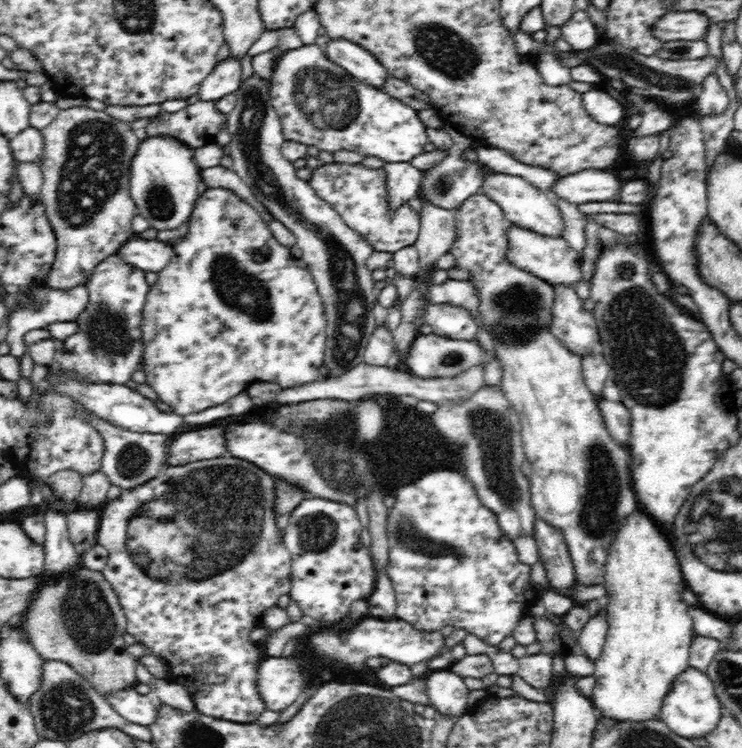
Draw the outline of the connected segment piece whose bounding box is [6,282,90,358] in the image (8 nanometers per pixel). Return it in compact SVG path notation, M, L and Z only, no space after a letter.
M32 282L32 290L24 296L16 300L16 311L9 314L9 330L6 335L6 341L10 346L10 354L16 358L22 358L26 352L26 342L24 342L24 334L30 330L46 329L54 322L71 322L80 314L86 311L88 304L88 287L74 286L70 290L56 290L50 288L48 284L40 282Z

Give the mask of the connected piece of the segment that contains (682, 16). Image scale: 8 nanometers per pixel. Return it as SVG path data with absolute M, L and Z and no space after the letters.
M695 10L692 12L670 11L653 24L653 35L663 42L704 39L711 23L705 14Z

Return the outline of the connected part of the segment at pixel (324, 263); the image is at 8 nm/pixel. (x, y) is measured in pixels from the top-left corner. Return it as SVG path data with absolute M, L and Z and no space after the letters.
M252 75L247 79L243 80L239 84L239 89L235 91L235 95L237 98L236 106L232 112L227 114L227 127L228 132L230 134L231 141L228 145L229 157L233 160L233 164L231 168L233 171L240 177L240 179L249 186L250 189L253 190L253 195L257 199L257 202L263 204L263 206L268 210L268 213L276 219L276 221L280 221L286 229L290 230L292 234L296 237L296 246L302 251L302 260L303 263L306 264L306 267L309 268L309 271L312 273L313 279L317 284L317 289L319 295L322 297L324 303L325 316L327 317L327 326L326 326L326 350L325 356L323 360L323 368L326 377L337 377L345 372L348 372L351 368L358 366L358 364L364 362L364 353L366 344L368 339L372 334L374 334L374 330L376 327L376 320L374 318L374 314L372 310L374 310L374 304L376 304L376 300L378 301L378 292L373 285L373 277L371 276L371 271L366 265L366 262L372 257L372 254L375 249L367 242L366 239L362 238L362 235L356 233L352 228L349 228L344 220L326 203L324 200L321 200L316 192L311 188L311 186L306 183L304 180L300 180L298 178L296 168L292 165L292 162L286 160L283 154L281 153L282 143L285 141L282 127L280 124L280 119L278 118L278 113L275 111L275 108L271 106L270 93L269 93L269 82L264 81L264 79L260 79L260 77Z

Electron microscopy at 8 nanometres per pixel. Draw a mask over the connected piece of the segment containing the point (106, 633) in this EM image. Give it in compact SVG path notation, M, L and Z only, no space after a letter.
M82 566L58 578L46 578L24 612L20 626L44 662L58 660L70 664L103 696L133 688L137 660L126 651L126 615L120 601L102 572Z

